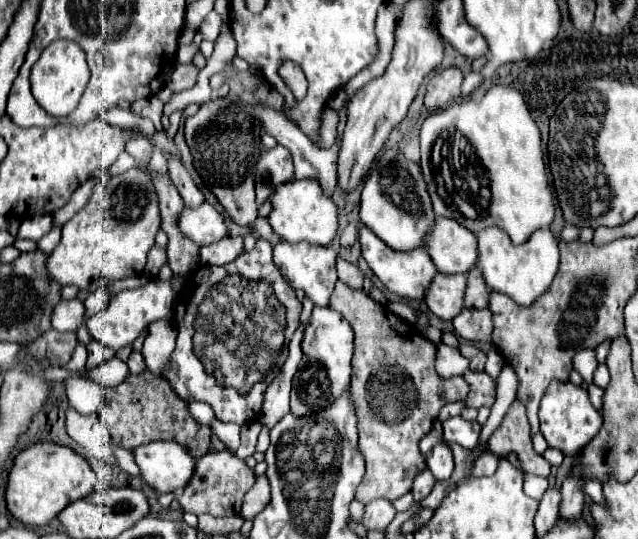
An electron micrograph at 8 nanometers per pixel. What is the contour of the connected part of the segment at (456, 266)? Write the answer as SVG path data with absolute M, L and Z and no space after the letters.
M447 217L433 221L425 249L439 273L467 273L477 263L477 235Z

